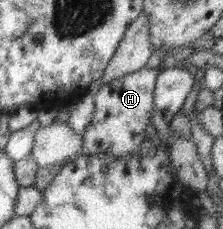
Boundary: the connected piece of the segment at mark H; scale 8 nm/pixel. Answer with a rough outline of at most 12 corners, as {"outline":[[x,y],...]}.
{"outline":[[143,67],[94,96],[82,152],[137,153],[155,115],[158,69]]}

